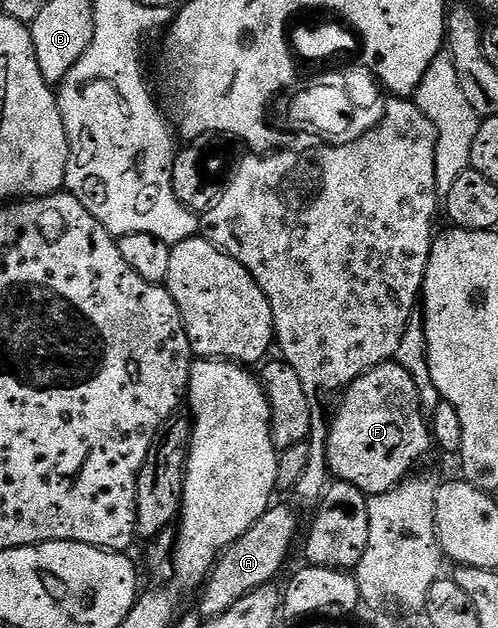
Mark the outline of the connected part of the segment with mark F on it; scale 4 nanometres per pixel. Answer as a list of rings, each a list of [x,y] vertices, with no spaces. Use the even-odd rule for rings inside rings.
[[[393,360],[378,364],[372,370],[366,371],[349,384],[343,391],[340,407],[336,415],[330,418],[328,428],[328,469],[333,479],[354,484],[366,495],[390,492],[405,478],[431,450],[434,450],[432,431],[426,411],[420,404],[418,388],[400,363]]]

